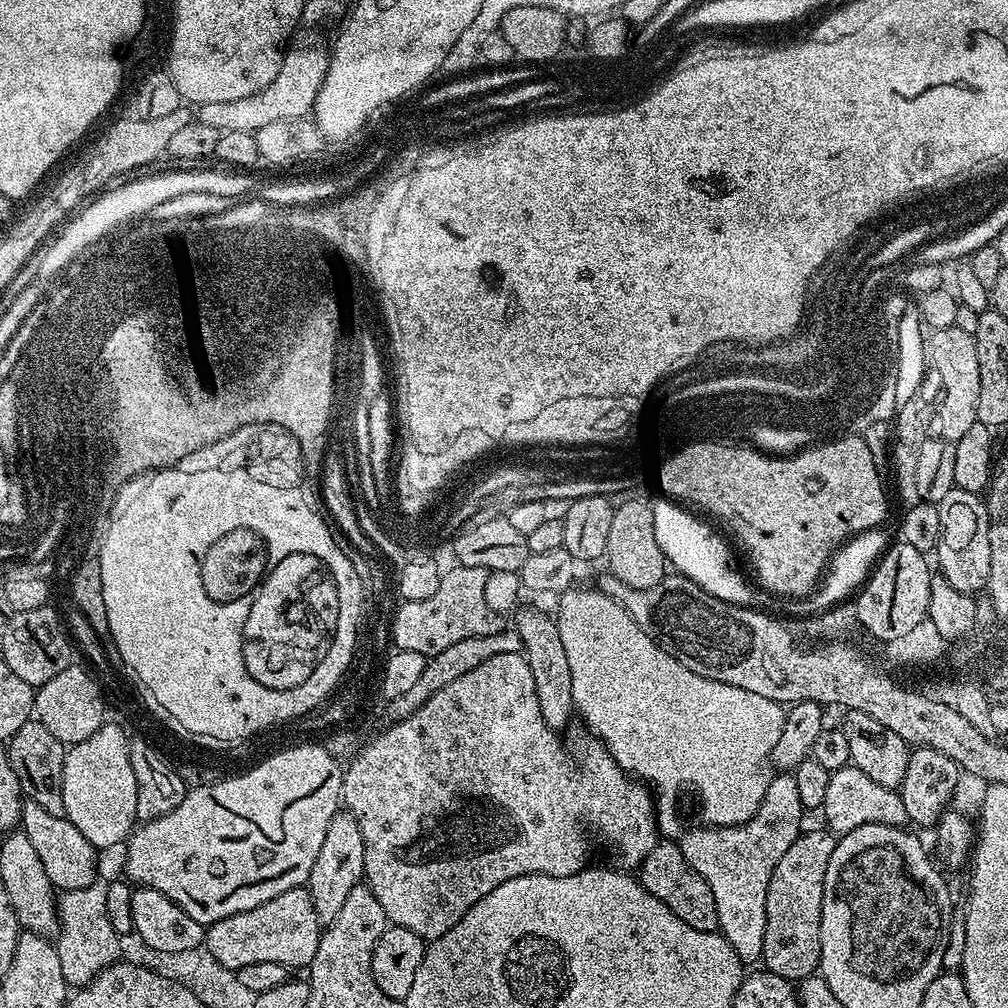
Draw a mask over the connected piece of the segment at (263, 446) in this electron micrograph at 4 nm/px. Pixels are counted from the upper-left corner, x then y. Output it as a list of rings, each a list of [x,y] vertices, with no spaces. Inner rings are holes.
[[[244,425],[227,434],[226,438],[210,446],[202,446],[194,454],[176,461],[179,468],[240,468],[248,474],[260,474],[258,483],[269,489],[280,490],[280,486],[302,486],[302,450],[298,439],[280,425]]]

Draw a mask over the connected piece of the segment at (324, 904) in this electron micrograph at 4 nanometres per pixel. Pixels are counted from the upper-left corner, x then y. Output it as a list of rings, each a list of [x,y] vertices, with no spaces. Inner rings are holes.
[[[337,810],[334,818],[330,818],[330,826],[318,850],[318,858],[314,858],[314,870],[310,870],[306,885],[310,902],[314,902],[314,914],[320,919],[321,925],[334,922],[334,917],[342,910],[350,890],[364,880],[365,858],[366,850],[362,842],[362,832],[358,830],[358,822],[351,812]]]

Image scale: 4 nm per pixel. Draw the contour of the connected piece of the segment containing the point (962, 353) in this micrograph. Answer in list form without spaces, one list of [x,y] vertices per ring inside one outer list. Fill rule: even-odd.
[[[943,328],[932,332],[926,340],[927,367],[924,370],[923,387],[918,393],[921,404],[922,428],[934,440],[950,440],[955,442],[976,424],[976,408],[970,408],[970,418],[964,422],[964,402],[970,394],[974,396],[974,407],[978,406],[978,350],[974,346],[974,338],[966,334],[966,330]],[[962,428],[966,430],[962,430]]]

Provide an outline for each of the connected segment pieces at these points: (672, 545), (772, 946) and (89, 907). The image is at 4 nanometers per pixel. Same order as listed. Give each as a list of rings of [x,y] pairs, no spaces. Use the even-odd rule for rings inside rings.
[[[653,499],[651,505],[654,514],[654,535],[658,538],[658,546],[662,546],[665,561],[671,567],[673,564],[676,567],[673,569],[679,575],[690,578],[690,582],[702,586],[706,594],[714,594],[714,598],[722,598],[722,602],[771,613],[772,603],[774,603],[772,593],[765,592],[760,586],[751,588],[750,585],[744,584],[744,576],[736,569],[727,542],[707,524],[709,521],[701,518],[695,511],[681,506],[675,499],[659,499]]]
[[[820,828],[813,832],[801,831],[794,846],[790,846],[790,850],[786,850],[782,858],[778,858],[778,866],[774,866],[774,874],[770,874],[770,886],[766,890],[766,942],[762,942],[762,964],[767,971],[793,982],[813,975],[820,967],[824,879],[826,866],[830,866],[830,854],[834,854],[837,841],[833,833]]]
[[[97,878],[90,886],[79,890],[63,891],[57,899],[60,929],[54,943],[58,950],[58,962],[61,963],[63,980],[69,987],[84,987],[104,968],[117,963],[120,958],[119,938],[114,926],[107,917],[105,879]]]

